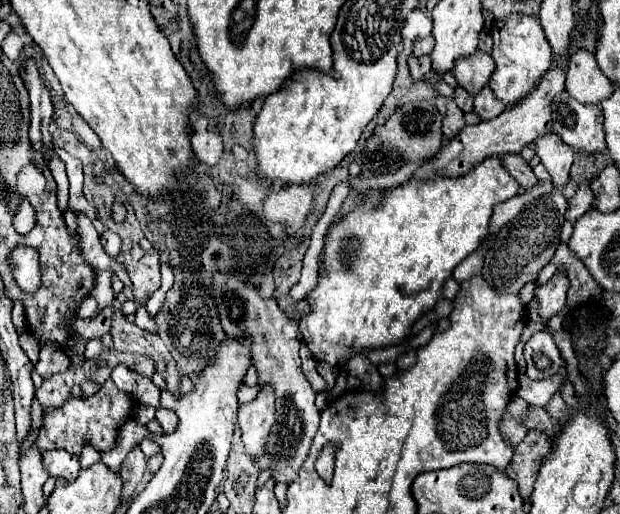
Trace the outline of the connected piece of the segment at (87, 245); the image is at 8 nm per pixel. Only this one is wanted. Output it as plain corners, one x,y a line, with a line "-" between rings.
77,212
77,222
79,222
79,230
81,230
81,252
83,252
83,258
93,266
95,272
99,270
113,270
116,276
123,282
124,289
123,294
127,299
133,300
138,304
142,304
140,301
135,300
132,296
132,284
126,271
103,250
101,242
99,242
99,234
95,232
91,220
83,214
83,212

